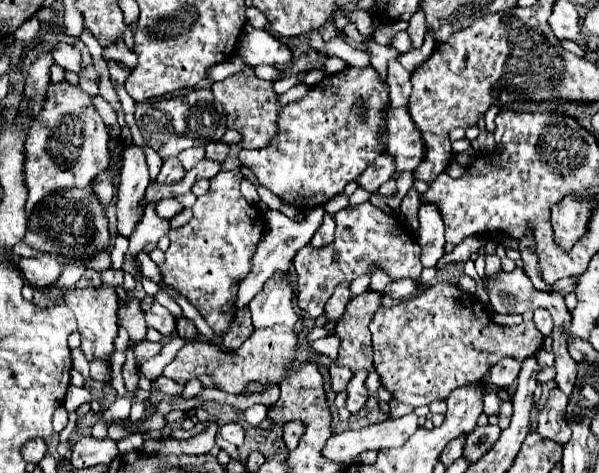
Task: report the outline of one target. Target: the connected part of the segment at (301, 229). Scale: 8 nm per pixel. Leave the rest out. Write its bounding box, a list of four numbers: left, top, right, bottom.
[235,206,323,308]

